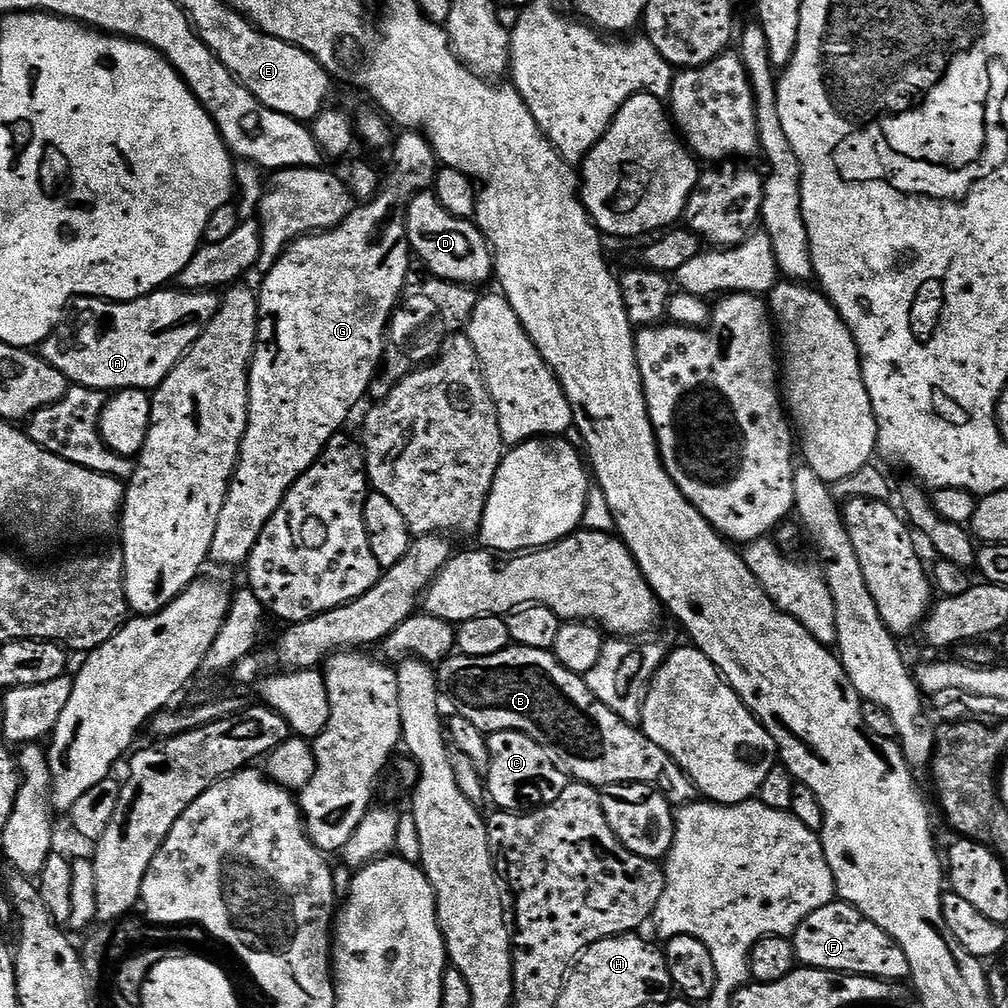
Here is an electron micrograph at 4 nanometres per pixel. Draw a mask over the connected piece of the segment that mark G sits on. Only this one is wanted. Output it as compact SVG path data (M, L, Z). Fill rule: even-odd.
M404 130L401 136L394 140L392 152L392 173L383 177L380 190L371 200L353 207L347 218L336 228L330 228L326 232L314 232L306 236L299 236L297 240L285 248L273 268L267 269L263 274L264 285L258 288L258 299L260 302L260 317L258 318L258 334L256 335L256 349L252 355L252 363L248 366L248 421L244 437L240 443L240 457L236 463L236 472L232 475L232 481L226 494L226 502L222 502L222 514L218 514L218 526L214 526L214 542L210 542L208 551L211 563L216 564L240 564L247 565L248 556L254 550L254 542L258 542L258 534L270 522L274 510L286 498L290 486L314 466L314 462L323 454L324 447L328 445L328 439L337 435L340 428L348 420L348 415L360 404L360 399L369 395L369 388L381 367L380 359L384 356L384 327L388 324L388 315L396 304L396 299L401 299L405 291L405 283L409 279L408 256L410 260L410 249L406 243L404 234L404 213L409 200L418 192L431 189L436 183L438 161L436 152L430 146L428 139L415 130Z

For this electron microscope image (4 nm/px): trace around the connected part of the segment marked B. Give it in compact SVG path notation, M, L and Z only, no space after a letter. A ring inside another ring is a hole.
M510 646L487 658L470 658L453 654L435 669L440 695L453 704L455 715L474 722L485 734L493 732L521 732L552 755L557 766L573 781L591 784L599 790L611 784L648 784L657 788L668 803L683 806L697 799L696 787L691 778L662 750L646 738L637 725L627 724L614 710L607 708L588 688L587 679L581 673L566 670L553 652L547 648L521 648Z

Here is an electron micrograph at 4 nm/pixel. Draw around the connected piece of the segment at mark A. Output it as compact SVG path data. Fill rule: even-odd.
M157 290L136 300L102 300L81 296L60 317L56 329L39 345L39 355L73 385L115 394L123 388L155 390L204 328L220 305L215 291Z

